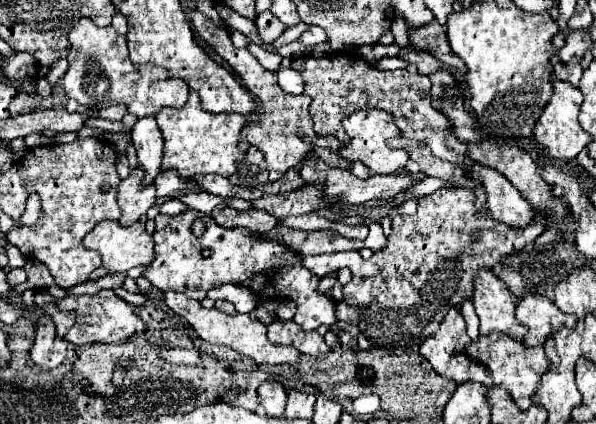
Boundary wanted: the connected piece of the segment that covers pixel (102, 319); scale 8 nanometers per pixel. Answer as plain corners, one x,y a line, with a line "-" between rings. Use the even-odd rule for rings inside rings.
106,289
106,291
100,291
96,295
70,295
70,297
64,297
58,301
58,307
62,311
76,311
76,323
74,327
64,335
64,339
68,343
74,343
74,345
84,345
84,343
96,343
96,341
102,341
102,343
118,343
118,341
124,341
136,333
142,333
146,331
146,325
144,321
132,311
132,305
128,305
126,301
122,301
120,297
114,295
112,289

